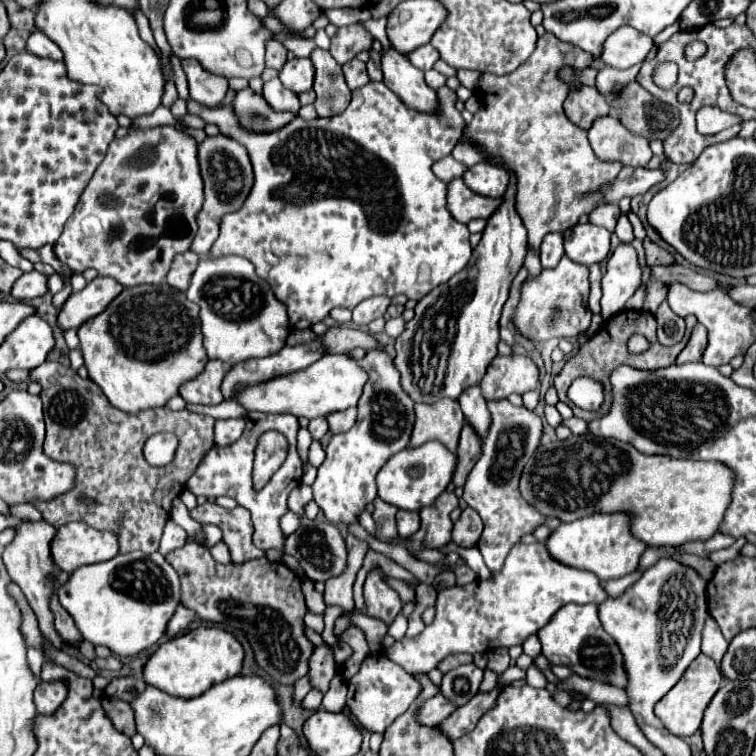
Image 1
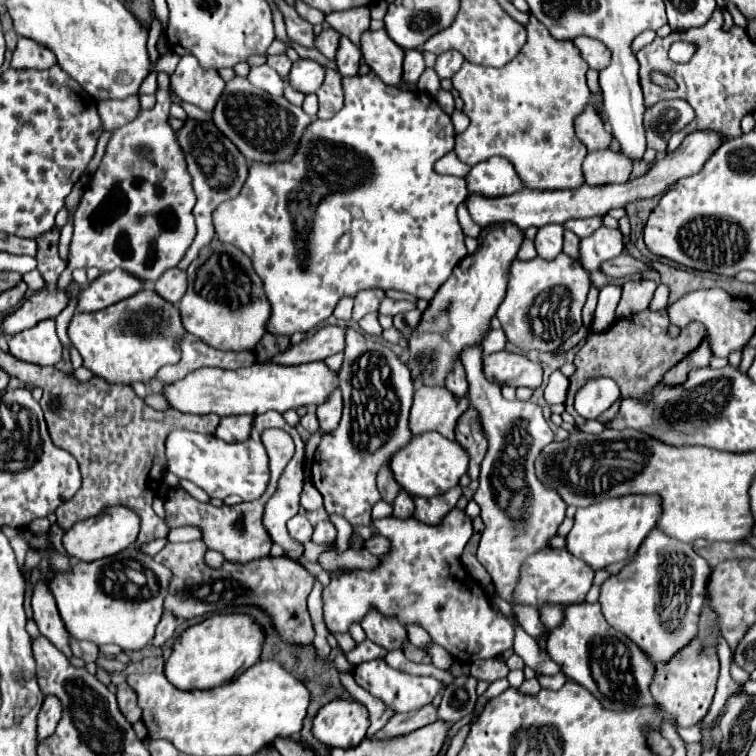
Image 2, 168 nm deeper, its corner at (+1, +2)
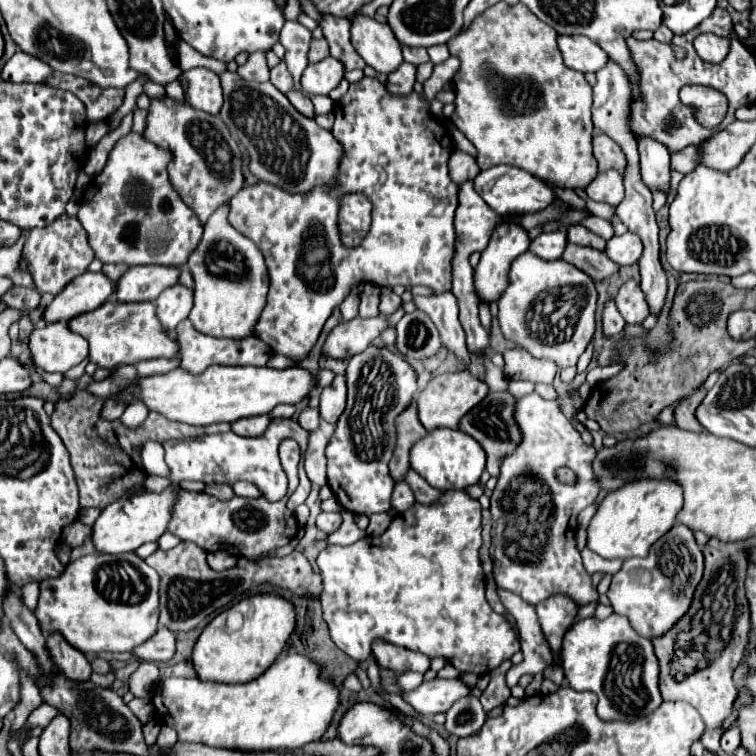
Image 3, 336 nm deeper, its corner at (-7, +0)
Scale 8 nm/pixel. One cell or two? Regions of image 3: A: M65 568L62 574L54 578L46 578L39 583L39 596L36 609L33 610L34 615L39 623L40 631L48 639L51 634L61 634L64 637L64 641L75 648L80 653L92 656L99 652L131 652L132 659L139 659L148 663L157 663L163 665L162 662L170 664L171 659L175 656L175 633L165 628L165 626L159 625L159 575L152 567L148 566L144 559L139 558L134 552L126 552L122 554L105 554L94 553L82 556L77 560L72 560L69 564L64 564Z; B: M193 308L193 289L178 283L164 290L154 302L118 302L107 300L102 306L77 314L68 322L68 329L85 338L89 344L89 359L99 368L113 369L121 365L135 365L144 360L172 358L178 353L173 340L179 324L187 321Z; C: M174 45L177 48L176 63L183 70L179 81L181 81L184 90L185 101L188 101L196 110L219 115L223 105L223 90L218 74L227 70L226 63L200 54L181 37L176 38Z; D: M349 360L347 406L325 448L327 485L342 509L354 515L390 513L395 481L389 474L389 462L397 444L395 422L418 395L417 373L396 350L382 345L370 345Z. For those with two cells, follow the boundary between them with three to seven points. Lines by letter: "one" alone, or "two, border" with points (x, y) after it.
A: two, border (159, 625), (146, 641), (130, 651)
B: two, border (154, 302), (155, 316), (160, 327), (172, 336)
C: two, border (183, 71), (200, 66), (209, 68), (217, 74)
D: one

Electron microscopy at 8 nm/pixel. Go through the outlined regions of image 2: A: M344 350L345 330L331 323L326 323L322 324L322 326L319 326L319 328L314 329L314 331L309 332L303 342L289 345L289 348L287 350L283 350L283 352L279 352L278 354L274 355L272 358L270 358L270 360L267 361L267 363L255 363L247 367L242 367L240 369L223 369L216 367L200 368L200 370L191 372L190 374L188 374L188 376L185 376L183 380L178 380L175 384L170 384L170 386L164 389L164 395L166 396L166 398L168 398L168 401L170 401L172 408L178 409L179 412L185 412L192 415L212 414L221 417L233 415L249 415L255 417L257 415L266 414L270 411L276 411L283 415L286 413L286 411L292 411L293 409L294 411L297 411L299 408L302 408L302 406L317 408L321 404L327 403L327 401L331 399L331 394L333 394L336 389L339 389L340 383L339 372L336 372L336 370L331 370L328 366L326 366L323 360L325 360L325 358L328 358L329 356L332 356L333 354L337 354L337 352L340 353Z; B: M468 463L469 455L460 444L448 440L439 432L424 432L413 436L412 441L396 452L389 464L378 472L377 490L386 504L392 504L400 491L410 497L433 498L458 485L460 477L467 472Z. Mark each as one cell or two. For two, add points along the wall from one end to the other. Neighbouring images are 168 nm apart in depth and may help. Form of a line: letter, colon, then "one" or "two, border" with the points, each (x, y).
A: two, border (322, 361), (307, 361), (297, 365), (267, 363)
B: two, border (389, 464), (388, 469), (391, 472), (392, 478), (401, 490)

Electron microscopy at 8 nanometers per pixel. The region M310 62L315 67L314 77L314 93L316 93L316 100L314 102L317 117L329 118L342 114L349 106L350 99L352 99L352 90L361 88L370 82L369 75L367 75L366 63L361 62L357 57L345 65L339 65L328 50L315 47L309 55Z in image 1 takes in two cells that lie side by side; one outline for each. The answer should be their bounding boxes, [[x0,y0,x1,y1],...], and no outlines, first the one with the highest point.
[[309,47,352,118],[342,57,370,90]]

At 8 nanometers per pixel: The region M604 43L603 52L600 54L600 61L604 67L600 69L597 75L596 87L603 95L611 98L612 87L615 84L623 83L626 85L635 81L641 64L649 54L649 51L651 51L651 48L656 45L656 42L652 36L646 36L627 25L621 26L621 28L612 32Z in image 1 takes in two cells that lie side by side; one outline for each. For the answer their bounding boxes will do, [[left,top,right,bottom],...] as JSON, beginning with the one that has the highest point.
[[600,25,656,70],[596,64,641,98]]

